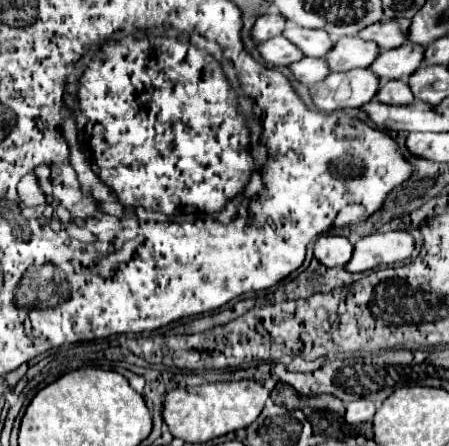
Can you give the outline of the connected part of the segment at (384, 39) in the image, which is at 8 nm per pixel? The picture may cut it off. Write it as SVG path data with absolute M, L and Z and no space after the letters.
M392 18L388 22L380 20L380 22L374 22L372 26L360 30L358 36L364 40L376 42L380 46L380 50L390 50L390 48L396 48L406 42L408 26L410 26L410 22L406 18Z

